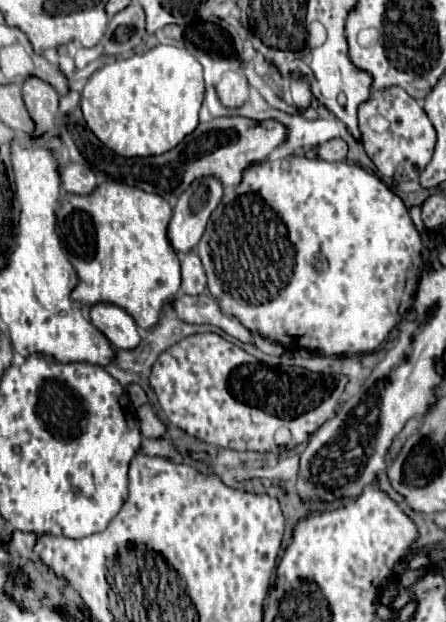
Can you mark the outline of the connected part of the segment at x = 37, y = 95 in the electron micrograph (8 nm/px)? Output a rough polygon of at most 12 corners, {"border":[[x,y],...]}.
{"border":[[28,77],[22,95],[36,135],[52,131],[60,99],[54,87]]}

